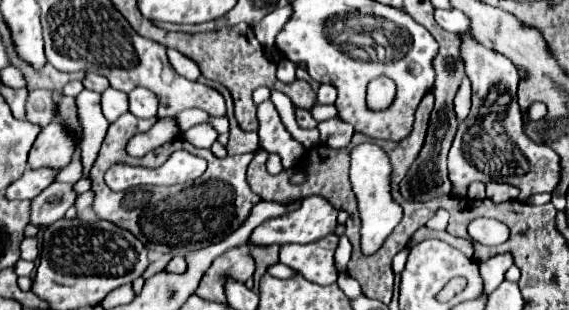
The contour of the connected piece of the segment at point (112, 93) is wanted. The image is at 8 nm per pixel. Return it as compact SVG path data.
M109 87L103 93L101 107L103 107L103 115L107 117L107 121L117 121L123 113L129 111L129 101L127 101L127 95L125 93L115 91L115 89Z

